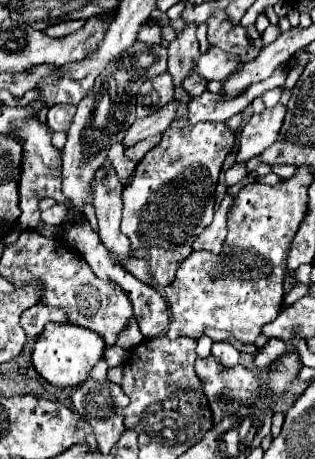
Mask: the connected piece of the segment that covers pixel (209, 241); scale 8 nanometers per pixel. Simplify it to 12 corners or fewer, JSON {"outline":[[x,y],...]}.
{"outline":[[227,193],[213,223],[193,243],[195,251],[221,253],[227,215],[235,197]]}

